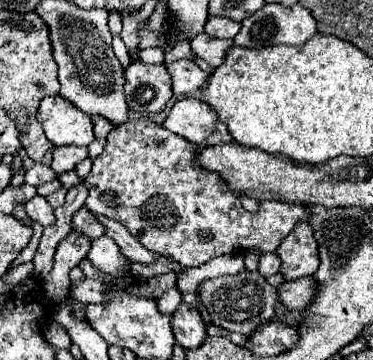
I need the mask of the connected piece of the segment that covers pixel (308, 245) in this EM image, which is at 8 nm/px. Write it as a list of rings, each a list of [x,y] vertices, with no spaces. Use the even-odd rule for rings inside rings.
[[[300,221],[290,235],[280,243],[276,255],[282,259],[280,273],[284,281],[294,281],[300,277],[310,277],[320,265],[318,243],[306,221]]]

